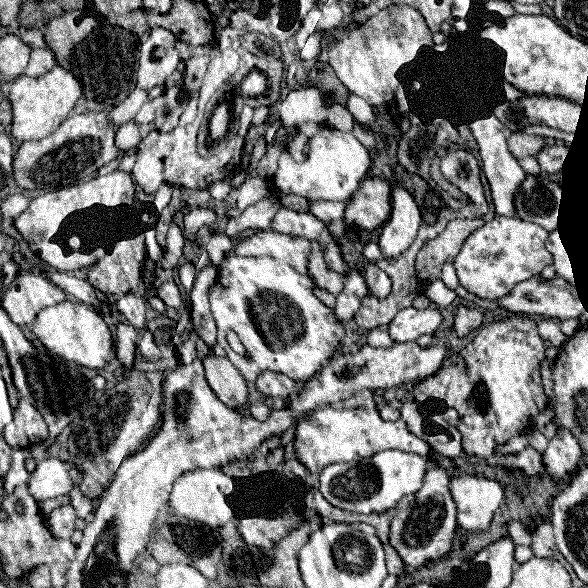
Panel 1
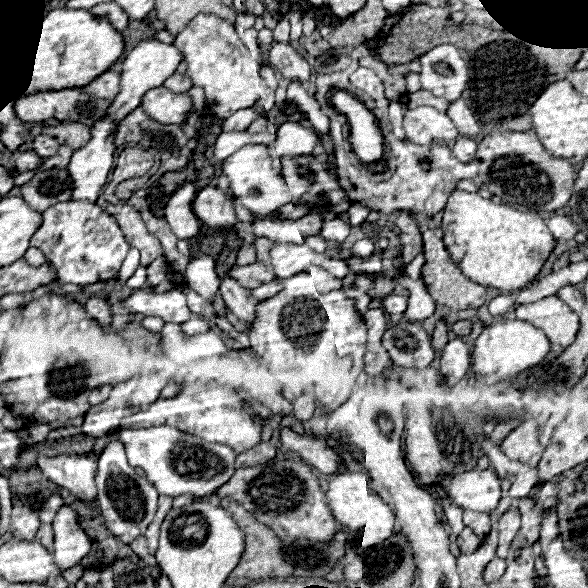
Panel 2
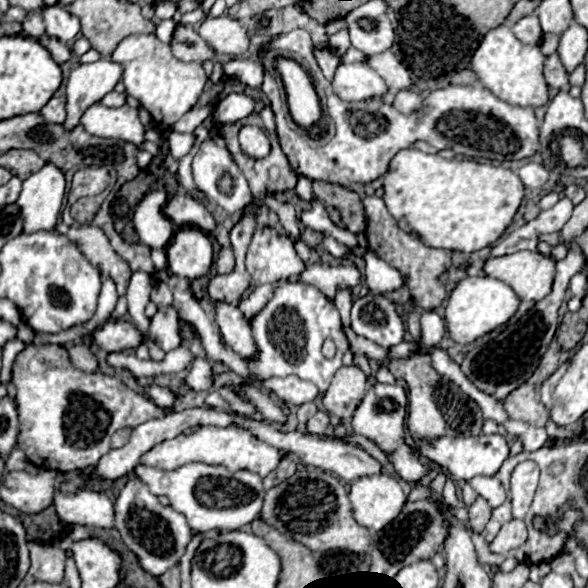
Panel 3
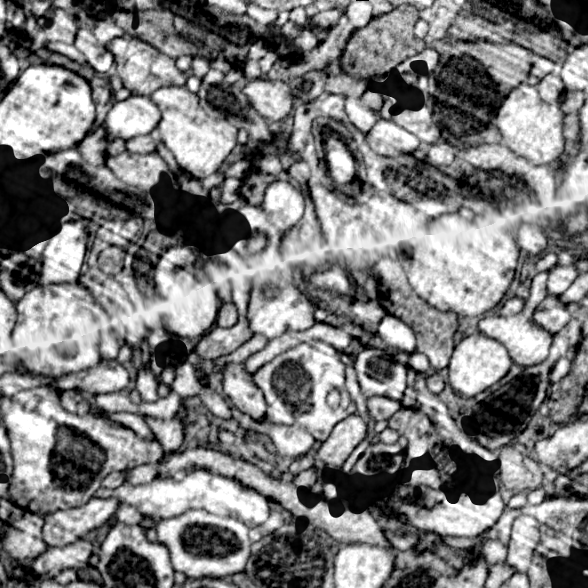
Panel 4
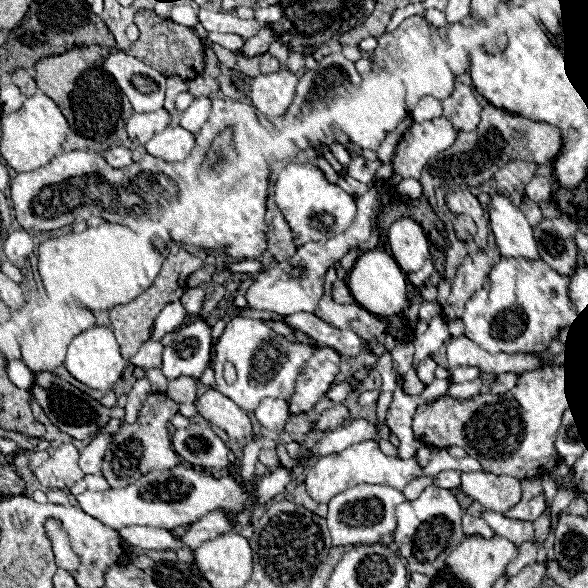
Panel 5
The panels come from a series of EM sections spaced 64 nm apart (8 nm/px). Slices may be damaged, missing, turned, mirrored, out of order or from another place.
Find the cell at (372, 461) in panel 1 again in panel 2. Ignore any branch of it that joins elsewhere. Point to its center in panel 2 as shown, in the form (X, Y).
(177, 464)

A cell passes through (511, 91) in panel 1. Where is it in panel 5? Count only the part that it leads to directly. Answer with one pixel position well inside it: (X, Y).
(462, 109)

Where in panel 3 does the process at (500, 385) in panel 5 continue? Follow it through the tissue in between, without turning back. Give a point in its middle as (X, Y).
(78, 355)

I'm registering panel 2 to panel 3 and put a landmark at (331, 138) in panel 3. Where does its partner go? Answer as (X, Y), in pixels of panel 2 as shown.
(392, 176)

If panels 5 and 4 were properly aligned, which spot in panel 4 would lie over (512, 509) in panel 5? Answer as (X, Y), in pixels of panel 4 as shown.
(47, 547)

